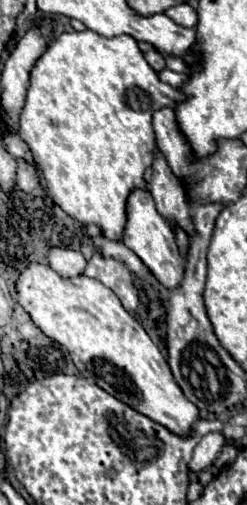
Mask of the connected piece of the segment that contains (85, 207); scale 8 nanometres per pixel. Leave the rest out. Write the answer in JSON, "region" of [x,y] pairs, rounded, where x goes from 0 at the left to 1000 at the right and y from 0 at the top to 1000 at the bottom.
{"region":[[[348,57],[348,61],[283,61],[283,65],[251,65],[235,77],[219,77],[194,89],[194,97],[178,101],[178,109],[130,133],[130,141],[121,141],[121,172],[113,172],[97,220],[81,228],[73,263],[81,263],[89,279],[113,287],[154,335],[186,347],[186,370],[194,370],[194,382],[202,382],[211,398],[227,406],[243,406],[283,430],[300,430],[332,446],[389,442],[421,457],[421,465],[437,473],[486,477],[494,457],[502,457],[502,442],[510,442],[510,394],[518,394],[518,386],[526,386],[526,378],[543,370],[575,370],[575,374],[591,370],[575,347],[583,347],[583,335],[615,327],[615,299],[632,291],[623,259],[615,259],[615,224],[640,220],[648,212],[704,212],[737,196],[745,196],[745,188],[721,176],[680,172],[672,164],[656,164],[640,156],[632,141],[591,125],[575,101],[559,97],[551,77],[534,77],[526,69],[486,69],[486,73],[429,77],[429,73],[413,73],[413,69],[397,69],[397,65],[364,61],[364,57]]]}

